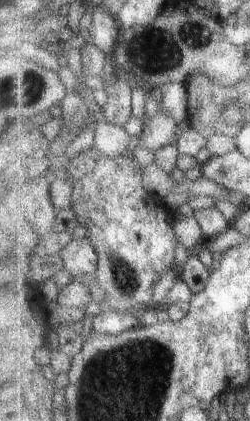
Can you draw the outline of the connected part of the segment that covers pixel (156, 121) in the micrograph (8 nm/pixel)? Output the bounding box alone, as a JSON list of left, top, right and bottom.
[139,110,177,151]

